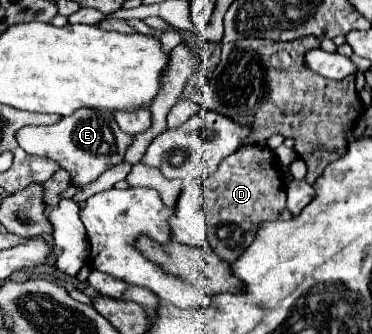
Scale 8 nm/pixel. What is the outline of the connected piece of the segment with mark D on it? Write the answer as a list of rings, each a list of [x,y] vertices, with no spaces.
[[[245,145],[229,155],[219,165],[217,173],[203,183],[203,209],[205,221],[209,225],[211,249],[227,263],[235,261],[241,255],[241,251],[245,251],[245,247],[251,245],[257,223],[269,219],[291,219],[291,213],[285,207],[285,179],[281,177],[281,167],[275,159],[274,151],[267,145]]]

